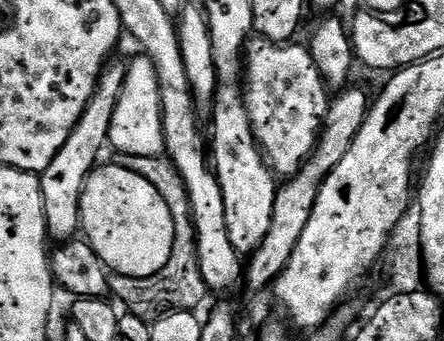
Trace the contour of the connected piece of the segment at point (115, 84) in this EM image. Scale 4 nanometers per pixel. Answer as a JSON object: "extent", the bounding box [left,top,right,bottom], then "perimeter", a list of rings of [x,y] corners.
{"extent":[41,59,127,243],"perimeter":[[[118,59],[111,60],[106,68],[102,70],[96,91],[84,107],[84,115],[80,115],[80,123],[68,135],[68,143],[56,151],[56,159],[48,163],[48,167],[41,173],[42,198],[44,199],[44,215],[46,216],[46,231],[51,238],[54,237],[58,243],[65,243],[79,232],[82,224],[80,215],[80,199],[86,186],[86,180],[90,178],[96,166],[99,164],[98,156],[102,148],[107,148],[110,139],[110,128],[112,127],[112,115],[116,115],[116,103],[120,91],[124,87],[127,66],[121,65]]]}

